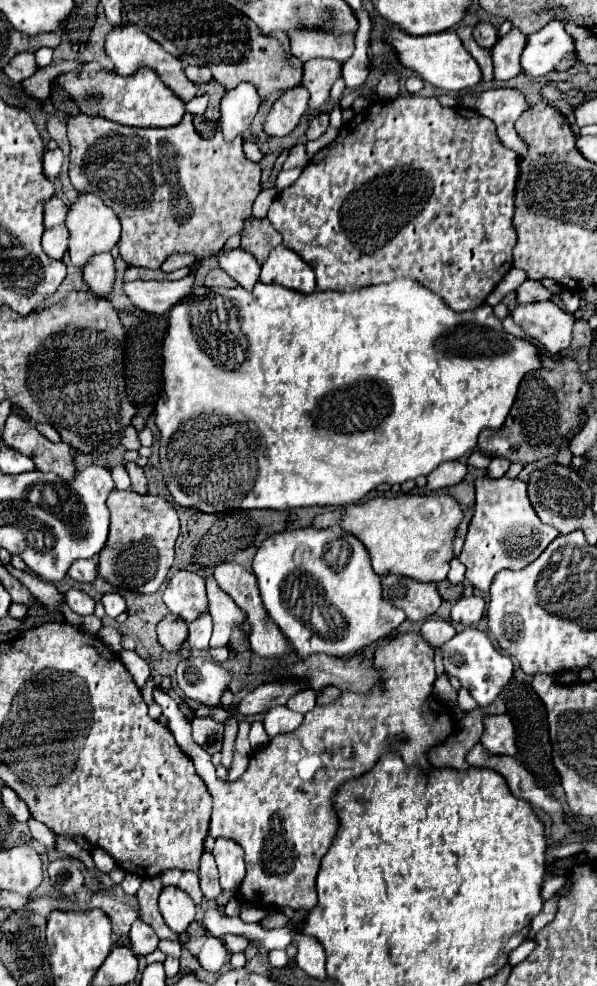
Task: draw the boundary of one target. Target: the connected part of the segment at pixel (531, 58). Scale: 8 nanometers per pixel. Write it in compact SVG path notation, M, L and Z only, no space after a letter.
M552 20L536 34L528 36L528 44L522 54L522 68L530 76L544 76L574 54L574 38L566 32L560 20Z

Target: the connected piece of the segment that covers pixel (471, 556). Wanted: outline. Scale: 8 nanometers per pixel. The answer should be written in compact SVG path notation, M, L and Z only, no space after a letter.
M476 478L476 504L474 504L474 516L468 524L468 534L464 540L464 548L460 552L460 562L468 568L466 578L470 584L482 592L488 592L492 578L504 570L520 570L528 566L532 560L536 560L546 546L558 536L556 528L546 526L536 516L536 510L532 508L528 500L526 484L518 478Z

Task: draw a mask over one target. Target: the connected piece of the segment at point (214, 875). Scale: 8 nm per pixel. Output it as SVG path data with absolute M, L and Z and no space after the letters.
M210 852L202 854L200 874L198 876L200 876L200 888L202 888L204 896L210 898L210 900L218 898L222 888L220 888L220 882L218 882L218 872L216 872L216 864L214 864L214 856Z

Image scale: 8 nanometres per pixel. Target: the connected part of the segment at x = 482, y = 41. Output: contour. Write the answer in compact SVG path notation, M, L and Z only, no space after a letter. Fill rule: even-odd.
M478 22L472 34L476 44L482 48L492 48L496 44L496 28L490 22Z

